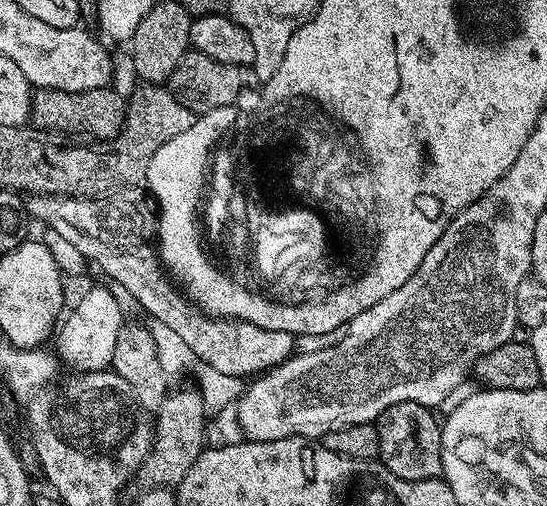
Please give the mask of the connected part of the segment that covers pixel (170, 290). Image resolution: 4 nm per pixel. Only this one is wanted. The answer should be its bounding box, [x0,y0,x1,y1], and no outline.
[23,188,294,379]

